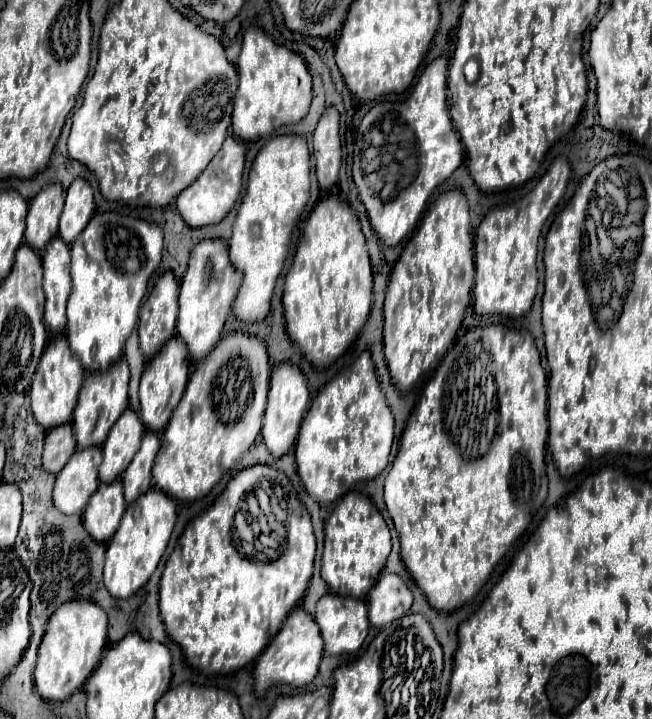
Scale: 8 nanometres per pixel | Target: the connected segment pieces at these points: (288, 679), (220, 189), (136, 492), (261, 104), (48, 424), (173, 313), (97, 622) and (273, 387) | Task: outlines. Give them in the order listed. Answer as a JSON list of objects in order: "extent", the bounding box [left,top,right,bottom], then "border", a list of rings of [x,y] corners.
[{"extent":[254,606,324,696],"border":[[[302,606],[294,608],[254,666],[256,694],[262,696],[272,684],[290,684],[294,688],[310,684],[318,672],[318,664],[324,654],[322,644],[324,642],[320,640],[320,628],[316,628],[316,620],[312,620],[312,614],[308,614]]]},{"extent":[176,136,246,228],"border":[[[228,136],[220,148],[220,152],[212,158],[212,162],[204,168],[204,172],[200,172],[200,176],[180,192],[180,196],[176,198],[176,208],[182,214],[184,222],[200,228],[200,226],[208,226],[214,222],[220,222],[228,210],[236,204],[238,196],[240,196],[240,188],[242,188],[242,172],[244,172],[244,154],[246,148],[240,140],[236,140],[234,136]]]},{"extent":[122,432,160,504],"border":[[[146,432],[136,456],[132,458],[132,464],[126,468],[126,472],[122,476],[124,498],[128,504],[134,502],[146,490],[150,490],[152,464],[154,464],[158,448],[160,448],[160,438],[156,436],[156,432]]]},{"extent":[232,28,312,140],"border":[[[250,28],[244,34],[236,68],[240,84],[232,110],[234,136],[242,140],[256,140],[306,116],[312,96],[312,76],[302,54],[290,52],[288,48],[276,44],[262,28]]]},{"extent":[30,336,84,430],"border":[[[56,336],[56,340],[50,340],[44,348],[44,356],[40,356],[40,368],[36,368],[36,376],[32,378],[30,386],[30,408],[34,412],[36,422],[50,430],[56,424],[64,424],[72,420],[72,412],[78,400],[78,392],[84,382],[84,368],[80,368],[80,360],[72,356],[72,350],[68,348],[66,336]]]},{"extent":[138,272,178,360],"border":[[[164,272],[140,308],[138,338],[140,350],[148,360],[168,338],[174,336],[178,316],[178,286],[178,278],[172,272]]]},{"extent":[34,600,106,700],"border":[[[70,600],[56,608],[48,620],[46,634],[38,648],[34,670],[36,690],[44,700],[66,700],[72,692],[82,690],[86,678],[94,672],[106,648],[106,612],[90,600]]]},{"extent":[262,362,310,456],"border":[[[282,362],[276,368],[272,368],[270,388],[268,388],[268,406],[262,420],[262,440],[274,456],[282,456],[294,446],[300,422],[308,410],[308,402],[310,402],[310,394],[308,394],[306,378],[294,364]]]}]

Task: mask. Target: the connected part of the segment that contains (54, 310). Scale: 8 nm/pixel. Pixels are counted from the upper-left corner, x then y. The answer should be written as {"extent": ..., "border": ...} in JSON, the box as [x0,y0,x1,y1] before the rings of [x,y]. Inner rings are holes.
{"extent":[42,236,72,334],"border":[[[58,236],[48,242],[48,248],[42,252],[44,264],[44,294],[46,294],[46,308],[44,320],[50,334],[64,332],[66,324],[66,302],[72,292],[70,280],[70,246],[64,244]]]}

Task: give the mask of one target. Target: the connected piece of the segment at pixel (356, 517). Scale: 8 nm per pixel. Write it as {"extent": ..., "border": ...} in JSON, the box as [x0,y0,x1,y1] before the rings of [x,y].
{"extent":[322,492,390,598],"border":[[[348,492],[338,500],[330,518],[324,526],[324,556],[322,556],[322,578],[330,590],[342,596],[366,598],[370,588],[380,576],[390,554],[390,532],[376,510],[374,502],[366,494]]]}

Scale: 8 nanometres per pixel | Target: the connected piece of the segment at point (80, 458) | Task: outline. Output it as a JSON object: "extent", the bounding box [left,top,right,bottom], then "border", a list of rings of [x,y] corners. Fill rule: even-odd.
{"extent":[54,446,102,514],"border":[[[100,446],[76,450],[68,464],[56,474],[54,506],[64,514],[82,514],[92,492],[96,492],[98,468],[102,464]]]}

